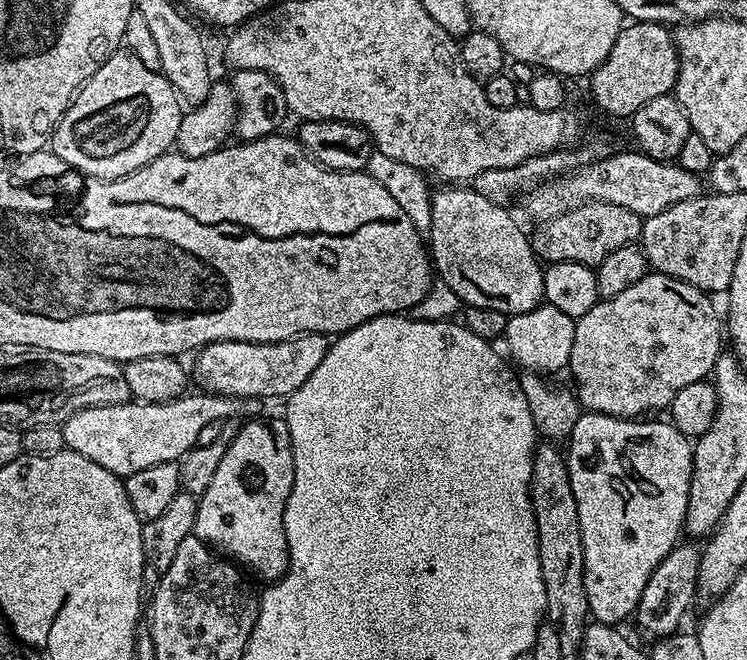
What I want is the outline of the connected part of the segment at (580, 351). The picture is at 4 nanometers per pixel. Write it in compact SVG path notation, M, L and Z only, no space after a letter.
M649 271L638 282L626 286L626 290L622 290L622 294L601 299L600 303L594 306L594 310L590 310L590 314L582 314L582 318L576 321L576 329L574 330L574 350L570 350L570 362L567 371L572 372L572 380L576 383L574 395L579 403L590 412L601 412L607 416L622 416L625 418L644 418L649 414L659 413L656 412L659 408L667 409L671 406L678 390L683 390L685 386L690 386L694 382L705 379L716 367L716 360L722 354L722 348L720 348L722 316L719 311L716 313L712 300L713 297L709 293L698 290L673 276L663 276L661 272L654 271Z

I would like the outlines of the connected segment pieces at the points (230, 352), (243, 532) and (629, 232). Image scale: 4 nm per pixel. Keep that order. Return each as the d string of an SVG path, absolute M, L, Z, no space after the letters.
M301 332L299 336L292 337L291 340L282 342L214 342L195 353L196 361L190 364L190 376L197 389L211 392L217 396L254 396L265 398L264 396L281 396L287 398L292 395L310 374L314 374L314 369L326 358L328 353L329 337L323 336L321 332Z
M252 418L239 425L214 479L198 498L194 535L229 561L252 568L253 577L275 582L288 572L284 511L294 486L294 454L288 423L283 418L264 419Z
M591 200L588 204L579 204L576 208L566 208L545 219L536 228L536 236L531 237L532 249L541 261L582 262L595 266L614 250L627 244L636 244L640 238L642 217L634 214L634 210L626 210L626 206L614 206L606 202Z

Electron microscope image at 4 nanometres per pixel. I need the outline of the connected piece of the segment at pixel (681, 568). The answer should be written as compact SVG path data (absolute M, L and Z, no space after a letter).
M677 543L676 547L670 550L670 554L666 554L666 558L662 558L662 562L658 562L658 570L654 570L654 574L650 574L650 582L646 582L646 590L642 590L642 598L636 607L634 620L640 623L641 630L646 635L652 636L651 638L679 633L682 628L680 623L683 622L688 607L694 602L697 603L696 587L698 586L698 566L700 565L701 549L697 545L695 548L692 544L684 543Z

